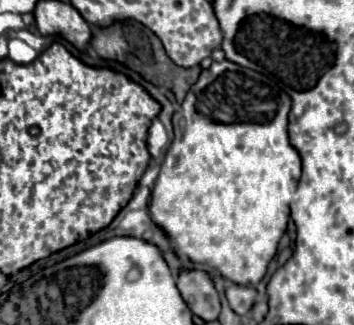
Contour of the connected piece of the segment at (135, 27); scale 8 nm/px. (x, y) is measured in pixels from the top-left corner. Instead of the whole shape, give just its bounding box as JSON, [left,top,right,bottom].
[90,19,202,103]

